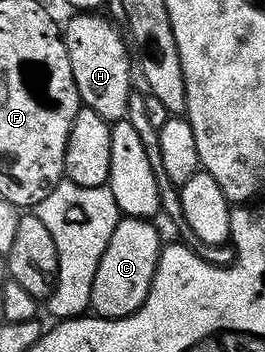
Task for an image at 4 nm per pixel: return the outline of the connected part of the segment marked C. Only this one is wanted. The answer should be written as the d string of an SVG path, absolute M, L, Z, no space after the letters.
M118 218L115 233L111 233L111 241L107 241L103 257L99 257L95 281L91 281L89 305L94 316L122 319L134 315L145 304L163 246L163 238L161 239L155 224L156 222L147 219Z

